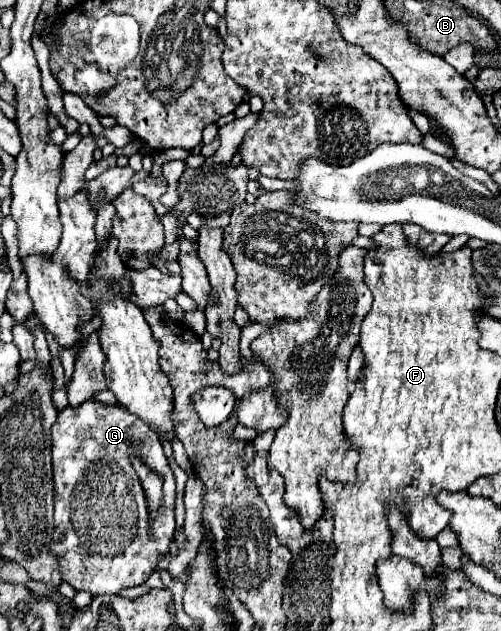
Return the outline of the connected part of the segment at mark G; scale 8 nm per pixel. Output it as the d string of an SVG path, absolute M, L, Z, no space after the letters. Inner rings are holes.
M86 401L78 407L66 407L58 411L58 419L52 427L52 467L54 467L54 535L50 551L56 555L62 579L70 583L76 591L88 591L92 595L120 593L128 587L144 585L158 563L170 553L172 535L176 529L174 521L174 501L176 483L170 463L164 455L158 435L130 413L122 405L104 405L98 401ZM132 457L140 457L142 463L164 477L164 497L156 519L150 517L146 493L142 481L132 467ZM94 515L86 529L80 529L80 517Z

